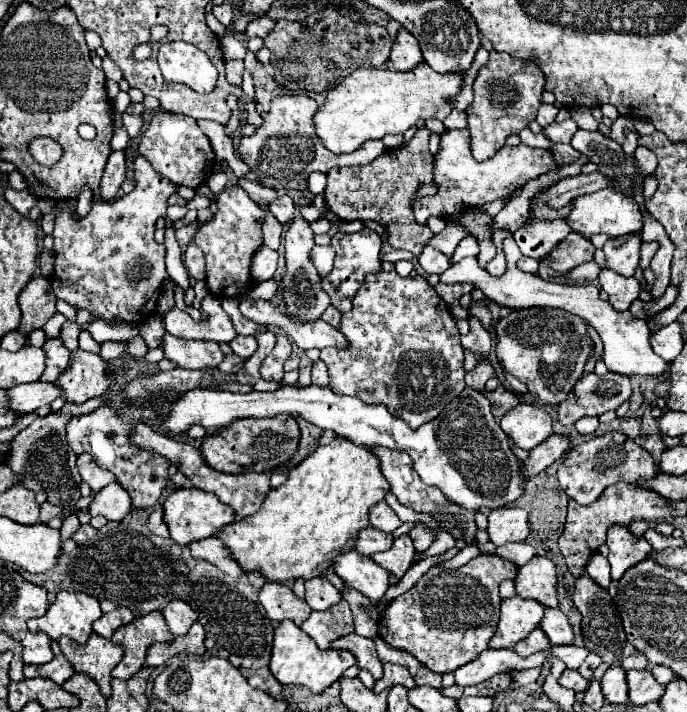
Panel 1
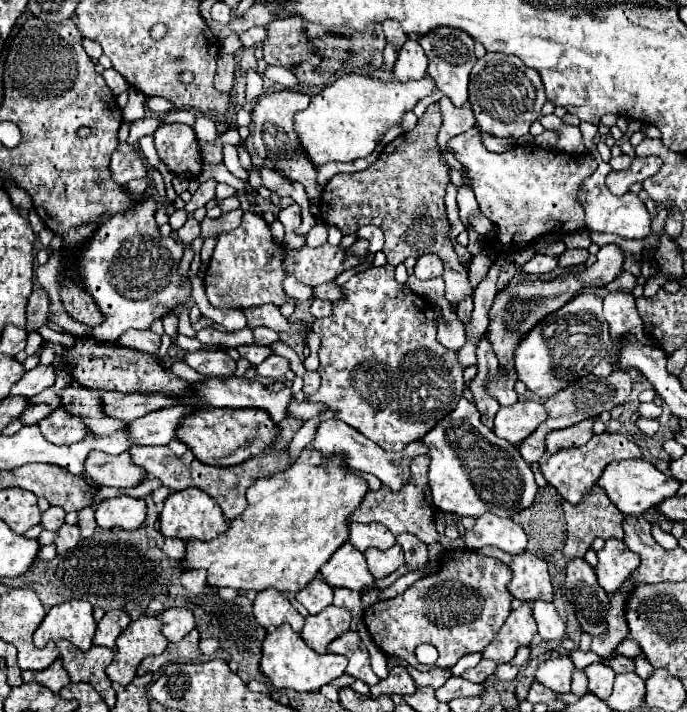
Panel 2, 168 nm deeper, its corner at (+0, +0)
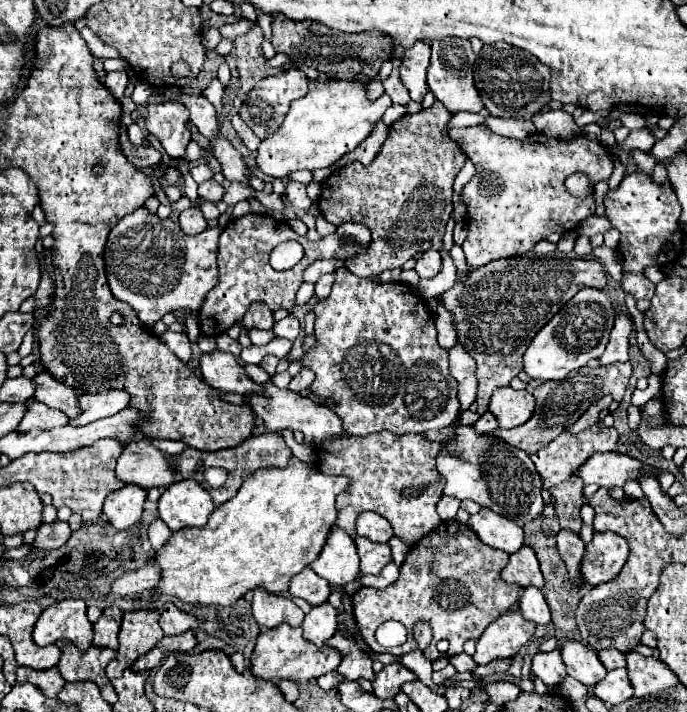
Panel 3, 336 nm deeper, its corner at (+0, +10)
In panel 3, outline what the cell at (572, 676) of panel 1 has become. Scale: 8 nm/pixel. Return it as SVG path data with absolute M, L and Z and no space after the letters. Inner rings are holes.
M559 648L551 652L537 652L533 656L533 674L541 678L547 686L557 686L567 676L567 668L563 668L563 660L559 656Z

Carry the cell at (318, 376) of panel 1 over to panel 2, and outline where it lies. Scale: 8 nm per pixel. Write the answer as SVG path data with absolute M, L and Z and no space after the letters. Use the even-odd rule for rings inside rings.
M305 372L303 374L303 392L313 394L315 390L319 390L319 374L317 372Z

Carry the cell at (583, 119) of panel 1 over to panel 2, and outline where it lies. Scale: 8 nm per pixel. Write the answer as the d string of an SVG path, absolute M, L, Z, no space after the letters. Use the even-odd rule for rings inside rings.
M581 122L579 125L580 131L583 136L583 142L585 148L595 157L598 163L598 168L595 170L589 178L585 178L585 182L581 182L581 188L579 188L579 204L583 206L585 210L585 218L587 218L587 228L593 230L593 232L611 232L611 234L617 234L621 238L647 238L651 234L649 230L649 224L651 224L651 216L645 208L645 202L633 194L633 192L627 192L623 196L613 196L607 186L605 186L606 175L611 171L609 163L604 162L597 150L593 140L598 134L597 125Z

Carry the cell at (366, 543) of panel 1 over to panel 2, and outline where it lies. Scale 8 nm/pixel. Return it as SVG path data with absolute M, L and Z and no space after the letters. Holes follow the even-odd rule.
M351 524L349 542L361 552L365 552L367 548L387 550L395 544L395 536L383 524Z

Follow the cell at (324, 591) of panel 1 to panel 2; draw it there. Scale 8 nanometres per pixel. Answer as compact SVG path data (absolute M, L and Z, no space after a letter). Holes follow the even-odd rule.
M313 578L303 590L297 592L295 598L307 608L309 614L319 614L333 602L333 588L327 586L327 582L321 578Z

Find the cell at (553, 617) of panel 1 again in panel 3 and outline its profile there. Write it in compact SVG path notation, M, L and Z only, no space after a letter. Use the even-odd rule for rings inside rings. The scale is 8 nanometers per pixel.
M533 586L525 588L523 596L519 598L519 608L527 620L535 624L545 624L545 626L551 624L551 612L539 588L533 588Z

